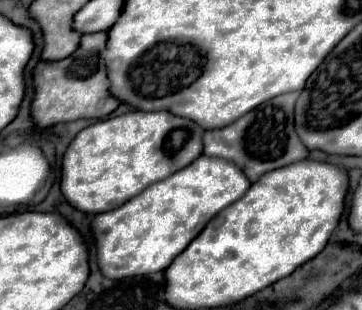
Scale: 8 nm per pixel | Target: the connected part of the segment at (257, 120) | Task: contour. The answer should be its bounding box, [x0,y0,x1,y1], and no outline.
[203,91,307,183]

